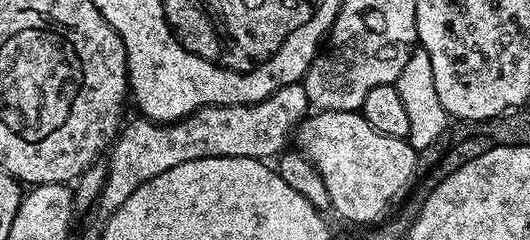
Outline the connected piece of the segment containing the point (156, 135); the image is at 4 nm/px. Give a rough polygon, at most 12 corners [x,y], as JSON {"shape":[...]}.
{"shape":[[300,82],[256,104],[124,123],[97,212],[197,158],[278,157],[308,112]]}

